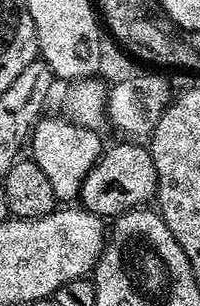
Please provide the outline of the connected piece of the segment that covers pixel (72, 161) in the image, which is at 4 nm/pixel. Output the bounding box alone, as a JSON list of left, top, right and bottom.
[30,116,105,203]

